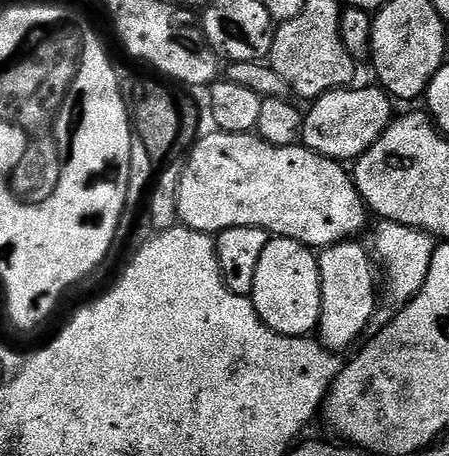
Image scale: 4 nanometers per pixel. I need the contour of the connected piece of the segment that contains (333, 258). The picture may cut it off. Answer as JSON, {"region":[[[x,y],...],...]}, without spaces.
{"region":[[[351,238],[349,240],[342,240],[338,244],[332,245],[331,248],[323,248],[317,253],[318,265],[320,266],[320,318],[318,319],[318,327],[316,329],[317,339],[323,346],[329,348],[331,352],[338,354],[341,353],[341,348],[346,348],[349,344],[354,344],[358,340],[358,335],[365,330],[366,327],[371,327],[372,321],[374,319],[374,313],[376,311],[376,305],[374,305],[374,268],[370,265],[371,253],[368,251],[366,253],[366,248],[357,239]]]}

